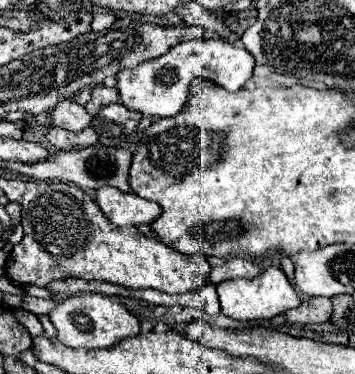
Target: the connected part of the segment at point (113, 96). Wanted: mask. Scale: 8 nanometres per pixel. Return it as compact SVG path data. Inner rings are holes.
M99 86L99 88L93 88L91 92L91 100L85 104L85 110L95 116L99 112L101 106L107 106L111 102L119 102L119 94L117 94L117 88L109 88L109 86Z

